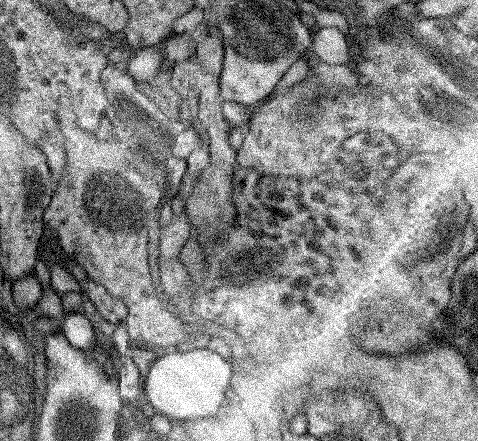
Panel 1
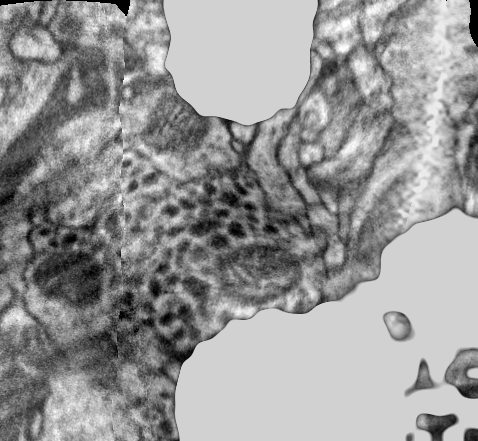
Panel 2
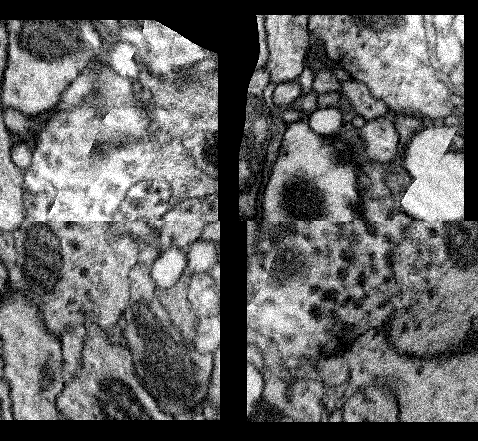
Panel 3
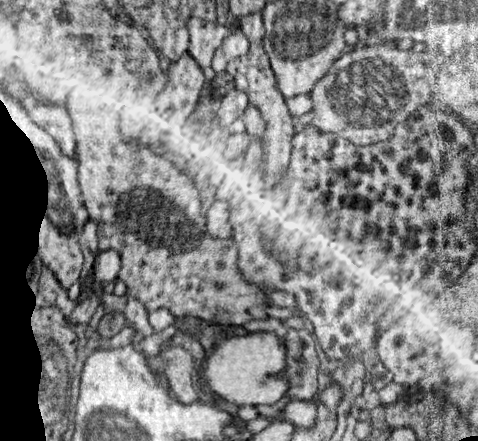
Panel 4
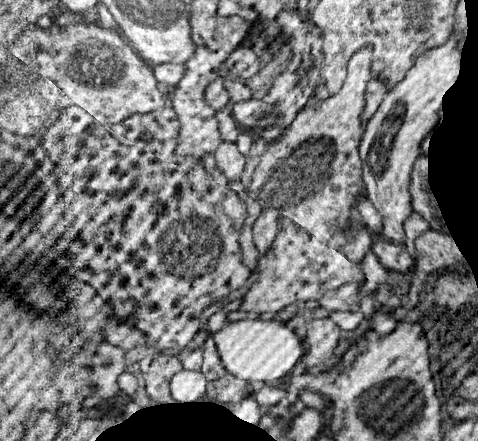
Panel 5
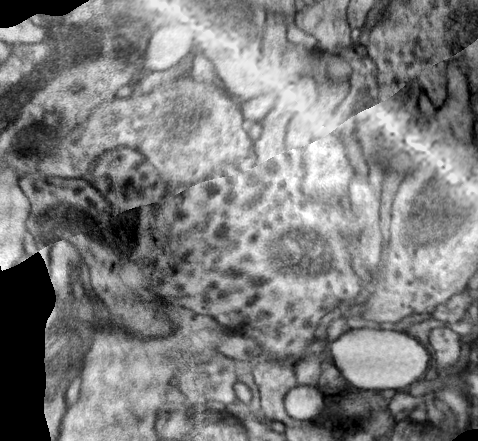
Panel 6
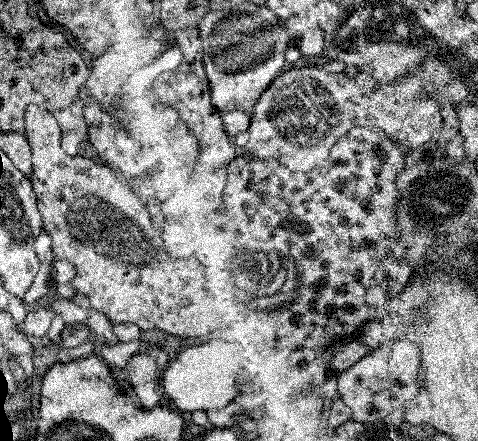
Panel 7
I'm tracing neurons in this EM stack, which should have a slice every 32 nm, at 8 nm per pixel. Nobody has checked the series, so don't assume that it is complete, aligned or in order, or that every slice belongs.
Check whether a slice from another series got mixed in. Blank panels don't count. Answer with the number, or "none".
none

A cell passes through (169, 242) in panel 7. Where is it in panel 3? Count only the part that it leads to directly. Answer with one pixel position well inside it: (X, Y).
(448, 49)

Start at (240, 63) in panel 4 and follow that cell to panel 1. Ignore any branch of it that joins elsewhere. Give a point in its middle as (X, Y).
(209, 205)

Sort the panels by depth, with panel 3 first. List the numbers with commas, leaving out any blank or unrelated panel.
3, 1, 6, 5, 2, 7, 4

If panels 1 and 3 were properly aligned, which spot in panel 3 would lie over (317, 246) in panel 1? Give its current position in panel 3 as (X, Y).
(352, 255)

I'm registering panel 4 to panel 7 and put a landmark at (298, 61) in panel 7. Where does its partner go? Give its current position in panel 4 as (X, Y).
(360, 45)

